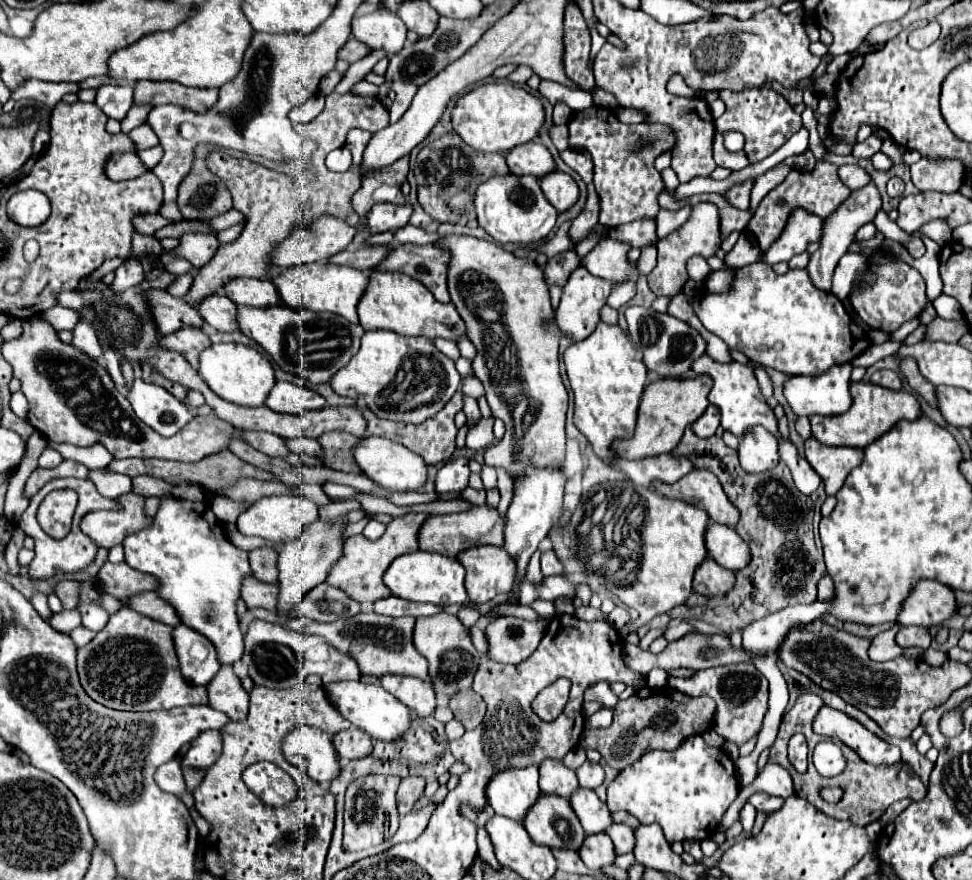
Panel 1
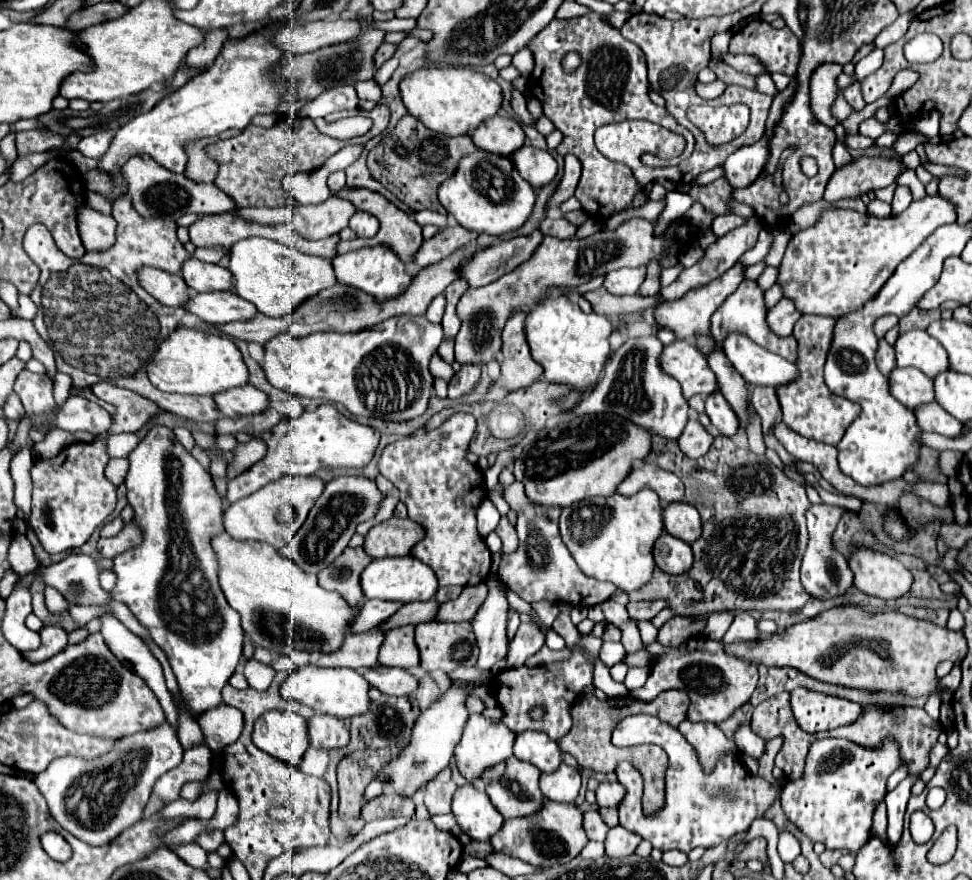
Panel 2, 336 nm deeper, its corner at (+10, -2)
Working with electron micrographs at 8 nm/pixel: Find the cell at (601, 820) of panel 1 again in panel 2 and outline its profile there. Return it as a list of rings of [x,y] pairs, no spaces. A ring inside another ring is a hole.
[[[561,764],[555,774],[541,774],[539,786],[547,800],[575,804],[581,788],[581,774],[575,768]]]

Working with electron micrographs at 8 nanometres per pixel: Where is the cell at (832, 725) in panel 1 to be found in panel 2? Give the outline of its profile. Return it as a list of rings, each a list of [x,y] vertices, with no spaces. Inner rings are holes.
[[[793,690],[791,708],[797,724],[805,732],[823,732],[847,726],[863,714],[863,708],[853,702],[811,690]]]

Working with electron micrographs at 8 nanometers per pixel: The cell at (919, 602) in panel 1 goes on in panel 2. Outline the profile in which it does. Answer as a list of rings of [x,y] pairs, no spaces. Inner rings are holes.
[[[855,550],[849,566],[855,574],[853,586],[869,596],[883,600],[897,600],[907,596],[913,584],[913,574],[895,558],[873,552],[873,550]]]

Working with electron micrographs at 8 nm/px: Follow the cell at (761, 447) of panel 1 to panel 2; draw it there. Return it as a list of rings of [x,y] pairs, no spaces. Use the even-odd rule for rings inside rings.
[[[713,394],[709,400],[705,400],[705,412],[719,434],[733,436],[739,432],[739,418],[723,394]]]

